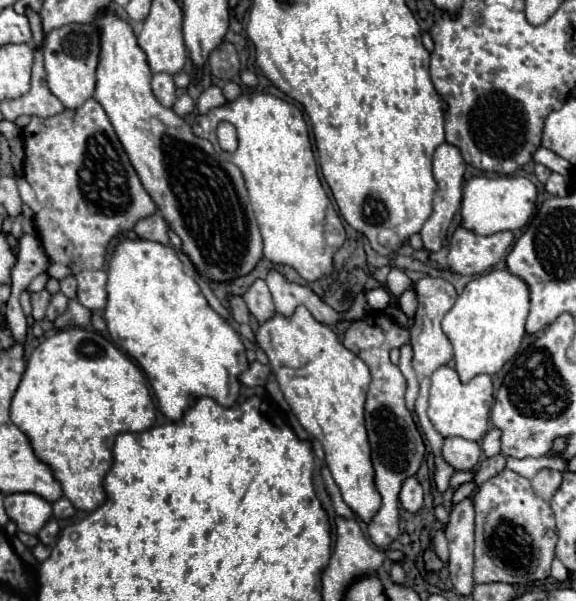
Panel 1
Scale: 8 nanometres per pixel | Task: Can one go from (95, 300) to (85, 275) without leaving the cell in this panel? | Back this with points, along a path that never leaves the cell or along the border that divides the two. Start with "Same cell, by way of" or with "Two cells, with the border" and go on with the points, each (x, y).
Same cell, by way of (94, 287)

